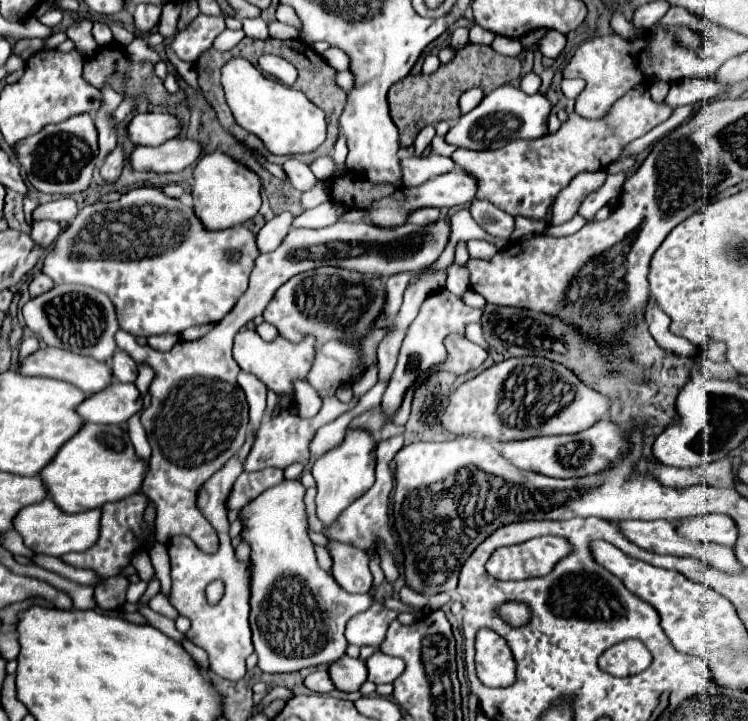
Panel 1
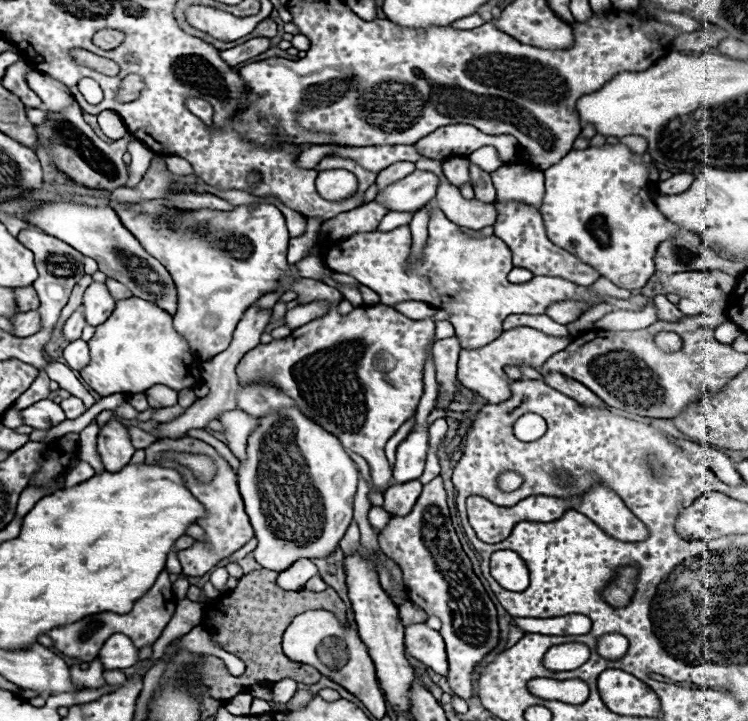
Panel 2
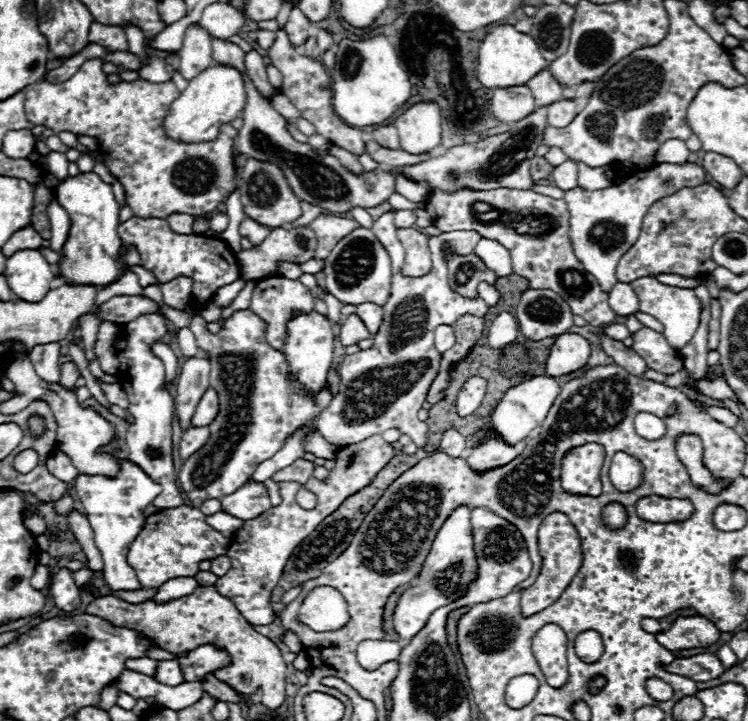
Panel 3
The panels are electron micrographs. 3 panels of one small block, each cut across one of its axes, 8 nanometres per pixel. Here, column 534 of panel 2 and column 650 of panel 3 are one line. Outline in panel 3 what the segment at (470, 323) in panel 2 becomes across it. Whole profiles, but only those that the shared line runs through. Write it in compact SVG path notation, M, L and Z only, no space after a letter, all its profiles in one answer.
M638 278L632 282L632 288L636 290L636 296L640 300L640 310L652 314L664 324L664 338L668 338L668 344L674 350L684 348L700 323L700 300L696 298L694 290L660 284L656 278Z

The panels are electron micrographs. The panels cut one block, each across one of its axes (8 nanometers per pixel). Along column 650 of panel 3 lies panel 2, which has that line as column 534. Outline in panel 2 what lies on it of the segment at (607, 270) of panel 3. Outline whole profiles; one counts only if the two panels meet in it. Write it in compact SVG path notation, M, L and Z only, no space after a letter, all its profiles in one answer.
M524 164L502 166L496 172L492 172L492 184L500 202L518 200L534 206L542 204L544 174L540 168Z

